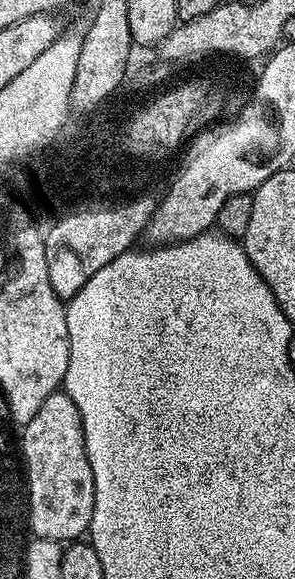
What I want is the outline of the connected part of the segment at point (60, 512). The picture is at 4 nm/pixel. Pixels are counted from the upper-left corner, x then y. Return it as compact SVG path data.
M55 392L44 400L36 416L21 427L20 433L22 458L26 461L24 479L28 491L28 526L33 537L63 544L81 539L90 529L96 488L92 480L92 464L88 464L80 408L76 408L64 392Z

